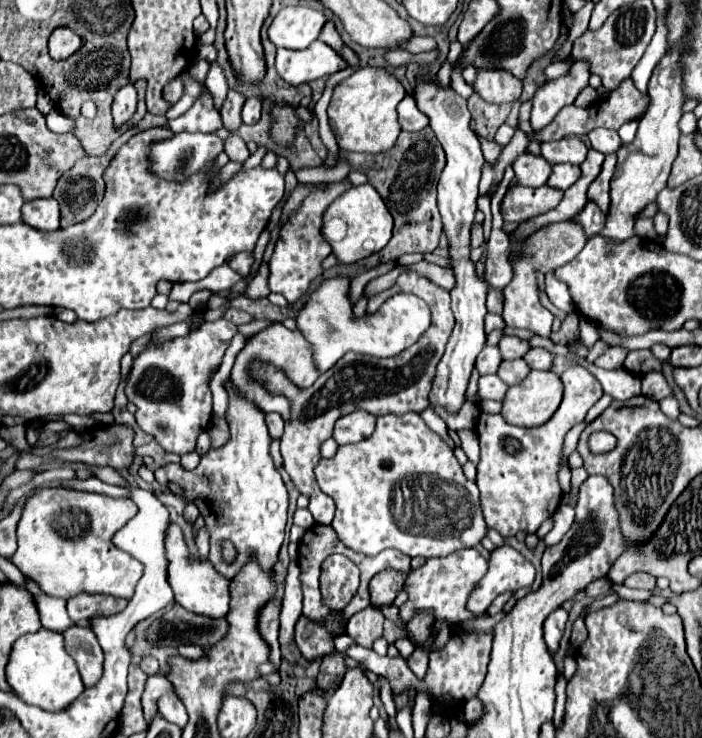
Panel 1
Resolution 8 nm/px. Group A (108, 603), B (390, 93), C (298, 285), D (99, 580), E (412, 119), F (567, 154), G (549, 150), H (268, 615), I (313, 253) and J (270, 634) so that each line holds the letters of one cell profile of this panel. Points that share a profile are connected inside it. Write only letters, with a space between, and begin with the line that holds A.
A
B
C I
D
E
F G
H J

